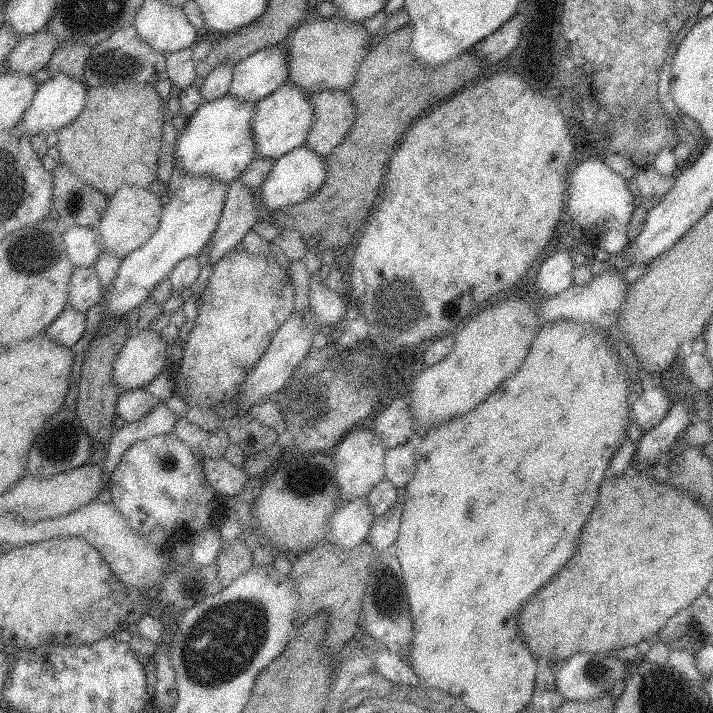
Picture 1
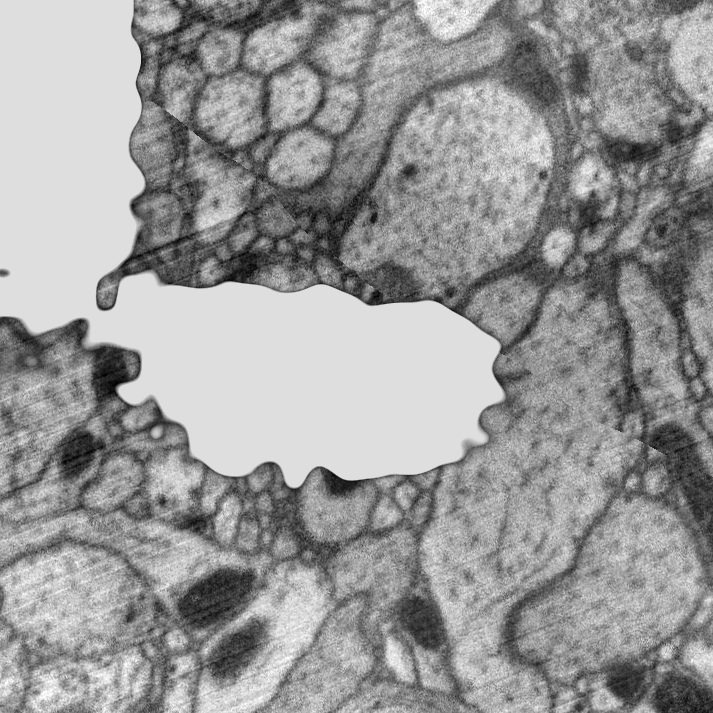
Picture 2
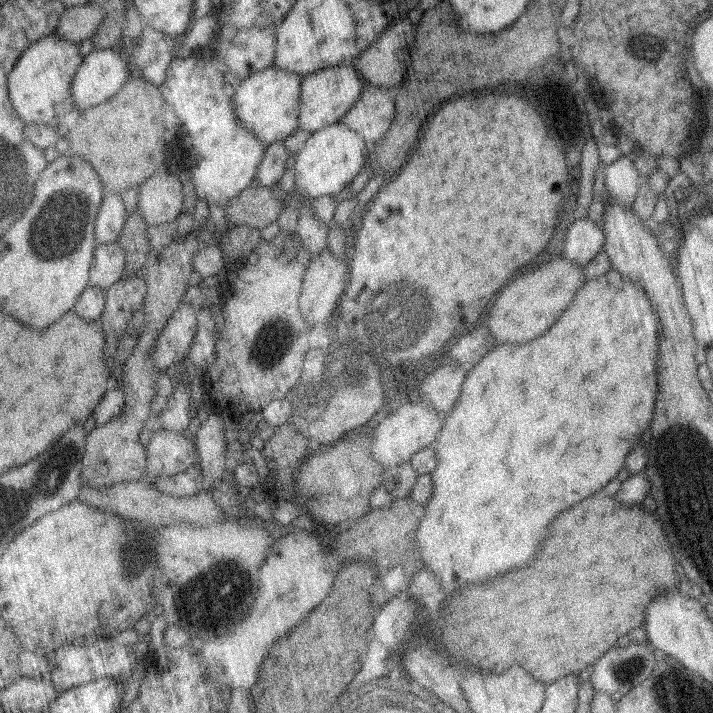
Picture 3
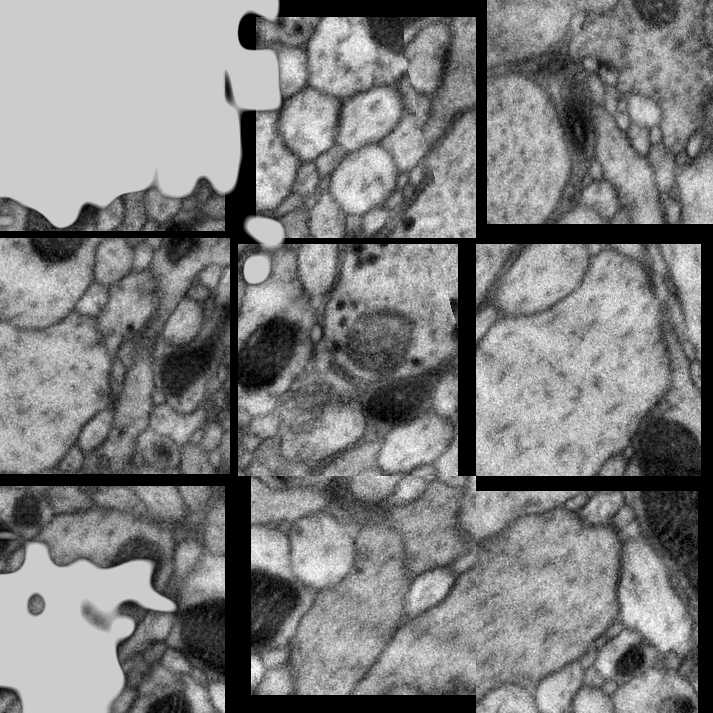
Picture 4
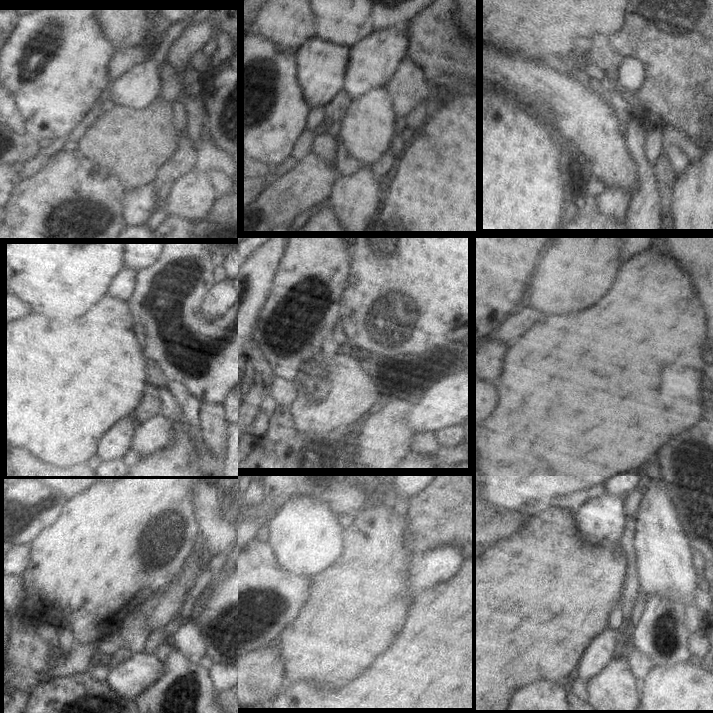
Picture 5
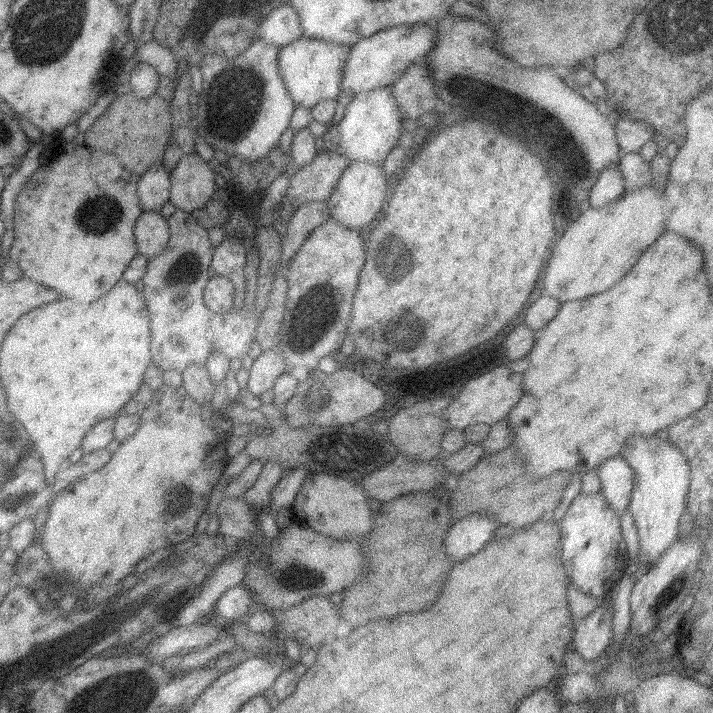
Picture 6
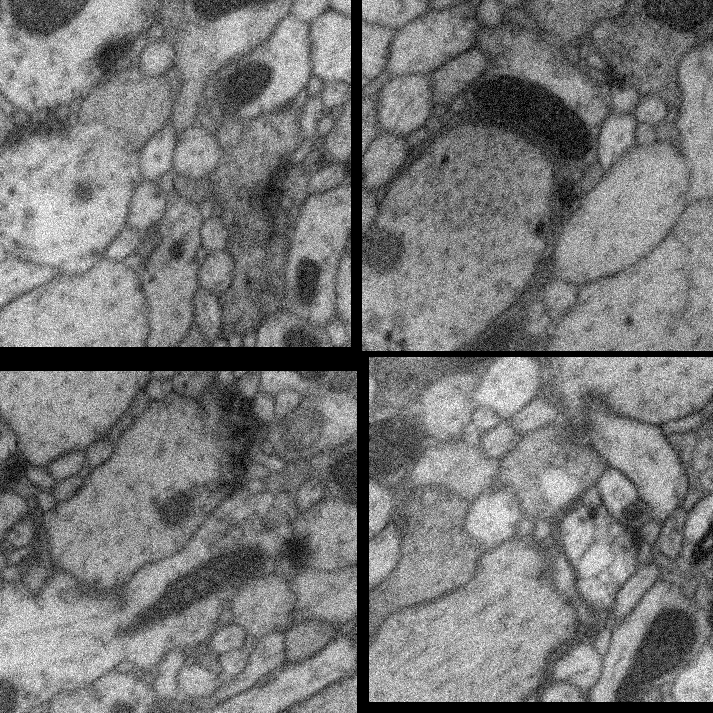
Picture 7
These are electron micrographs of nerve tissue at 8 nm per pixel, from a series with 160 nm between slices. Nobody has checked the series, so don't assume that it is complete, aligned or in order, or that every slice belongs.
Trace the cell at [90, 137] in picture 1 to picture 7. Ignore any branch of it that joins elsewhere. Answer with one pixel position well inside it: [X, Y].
[137, 105]

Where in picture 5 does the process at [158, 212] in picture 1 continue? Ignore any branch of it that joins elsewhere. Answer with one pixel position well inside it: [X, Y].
[191, 198]

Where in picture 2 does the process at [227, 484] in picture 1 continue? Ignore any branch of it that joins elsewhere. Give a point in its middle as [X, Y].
[219, 480]

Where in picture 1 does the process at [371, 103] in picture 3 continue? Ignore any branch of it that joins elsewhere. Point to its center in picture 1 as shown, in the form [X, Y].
[334, 110]

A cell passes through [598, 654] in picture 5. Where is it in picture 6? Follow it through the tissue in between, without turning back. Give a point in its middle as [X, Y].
[592, 636]

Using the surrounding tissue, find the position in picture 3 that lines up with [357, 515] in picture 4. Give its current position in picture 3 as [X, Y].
[342, 521]

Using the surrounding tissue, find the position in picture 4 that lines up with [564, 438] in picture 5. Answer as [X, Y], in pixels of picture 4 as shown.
[547, 435]

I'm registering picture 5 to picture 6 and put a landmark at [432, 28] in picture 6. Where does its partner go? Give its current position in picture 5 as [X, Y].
[438, 15]

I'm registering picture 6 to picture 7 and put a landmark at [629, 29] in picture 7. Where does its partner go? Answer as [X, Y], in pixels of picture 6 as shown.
[638, 51]

